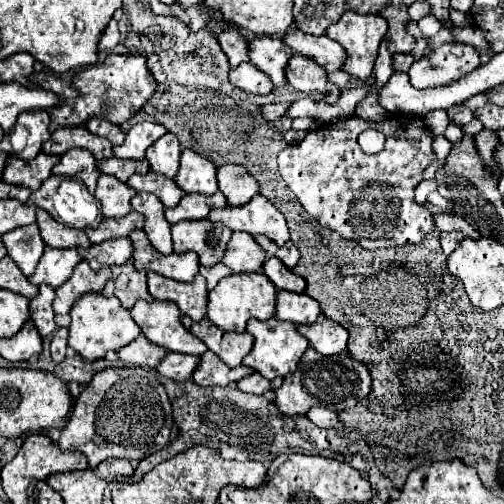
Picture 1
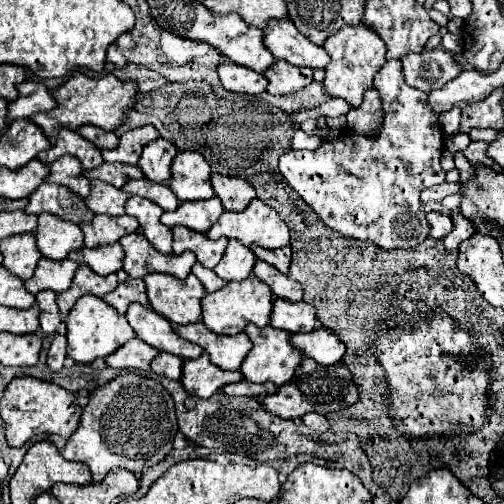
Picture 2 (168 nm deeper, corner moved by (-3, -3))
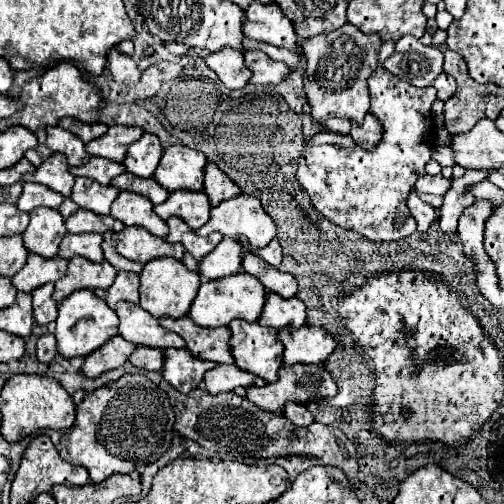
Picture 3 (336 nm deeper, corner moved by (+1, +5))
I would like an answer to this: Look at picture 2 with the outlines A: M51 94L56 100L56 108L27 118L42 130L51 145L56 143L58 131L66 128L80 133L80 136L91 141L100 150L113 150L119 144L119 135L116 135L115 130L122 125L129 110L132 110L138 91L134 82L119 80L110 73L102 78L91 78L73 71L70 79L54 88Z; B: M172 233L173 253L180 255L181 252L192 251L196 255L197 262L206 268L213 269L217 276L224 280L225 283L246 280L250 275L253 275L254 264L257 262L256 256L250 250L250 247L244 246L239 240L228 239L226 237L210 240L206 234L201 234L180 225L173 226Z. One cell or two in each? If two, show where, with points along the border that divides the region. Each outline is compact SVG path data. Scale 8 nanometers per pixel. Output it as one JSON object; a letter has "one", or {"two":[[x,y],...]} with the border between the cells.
{"A":{"two":[[74,130],[80,125],[91,124],[101,129],[114,131]]},"B":{"two":[[229,239],[222,257],[213,269]]}}

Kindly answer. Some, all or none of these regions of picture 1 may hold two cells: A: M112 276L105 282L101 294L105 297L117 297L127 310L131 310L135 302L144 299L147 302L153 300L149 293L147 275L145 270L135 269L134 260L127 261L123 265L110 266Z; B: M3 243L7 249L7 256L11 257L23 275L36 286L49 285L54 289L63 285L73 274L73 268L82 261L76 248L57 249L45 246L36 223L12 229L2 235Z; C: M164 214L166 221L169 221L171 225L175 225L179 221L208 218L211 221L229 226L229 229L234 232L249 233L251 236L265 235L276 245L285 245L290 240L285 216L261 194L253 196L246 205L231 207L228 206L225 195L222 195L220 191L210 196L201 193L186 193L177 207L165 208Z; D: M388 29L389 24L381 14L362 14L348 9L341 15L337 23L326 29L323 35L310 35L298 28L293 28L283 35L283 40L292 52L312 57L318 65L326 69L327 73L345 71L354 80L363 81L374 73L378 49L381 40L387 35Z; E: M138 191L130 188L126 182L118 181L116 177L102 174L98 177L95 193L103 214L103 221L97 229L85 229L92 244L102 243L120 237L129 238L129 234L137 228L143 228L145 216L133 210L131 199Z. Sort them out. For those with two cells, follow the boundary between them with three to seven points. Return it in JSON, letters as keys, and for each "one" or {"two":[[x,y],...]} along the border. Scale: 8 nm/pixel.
{"A":"one","B":{"two":[[46,246],[34,271],[27,277]]},"C":{"two":[[228,206],[214,207],[207,214],[208,217]]},"D":{"two":[[324,34],[336,40],[347,53],[347,58],[341,65],[342,70]]},"E":{"two":[[132,210],[120,217],[103,217]]}}

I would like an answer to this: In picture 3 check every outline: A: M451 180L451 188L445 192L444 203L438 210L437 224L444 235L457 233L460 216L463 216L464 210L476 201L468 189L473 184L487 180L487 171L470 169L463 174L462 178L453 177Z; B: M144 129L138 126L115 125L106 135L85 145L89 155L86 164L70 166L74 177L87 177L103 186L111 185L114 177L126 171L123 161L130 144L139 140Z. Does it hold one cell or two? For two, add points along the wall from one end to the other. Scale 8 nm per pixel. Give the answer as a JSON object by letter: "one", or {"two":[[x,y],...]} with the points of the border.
{"A":"one","B":{"two":[[89,157],[98,155],[122,163]]}}

